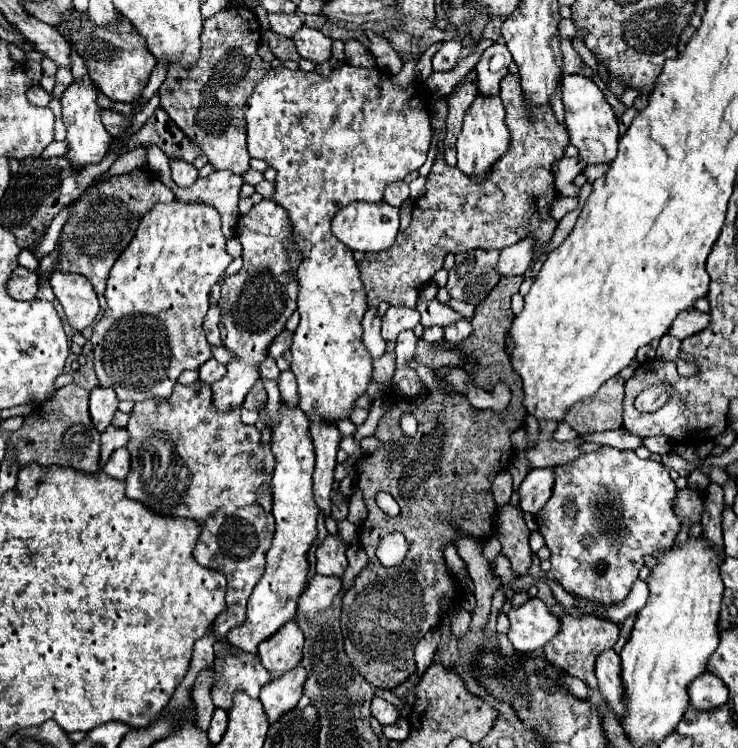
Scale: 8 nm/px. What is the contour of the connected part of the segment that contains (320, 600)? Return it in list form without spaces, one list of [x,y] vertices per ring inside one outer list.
[[[314,574],[314,578],[310,580],[306,592],[300,596],[296,622],[298,620],[314,620],[314,616],[318,612],[332,606],[332,600],[340,592],[340,588],[342,588],[340,578],[332,578],[332,576],[326,578],[326,576]]]

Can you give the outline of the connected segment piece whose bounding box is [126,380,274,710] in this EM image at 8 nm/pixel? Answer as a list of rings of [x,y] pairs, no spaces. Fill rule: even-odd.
[[[196,380],[190,386],[176,384],[170,398],[162,400],[158,396],[148,398],[144,402],[136,402],[130,412],[128,422],[130,442],[128,450],[132,456],[132,468],[126,478],[126,496],[132,500],[140,500],[150,506],[150,510],[164,516],[184,516],[202,522],[202,534],[194,548],[194,558],[198,564],[208,566],[212,570],[220,570],[228,578],[226,590],[226,614],[220,614],[214,622],[216,634],[216,666],[218,668],[218,684],[212,688],[212,702],[216,708],[230,710],[232,694],[236,690],[246,692],[252,698],[258,698],[260,688],[270,682],[270,674],[260,664],[258,656],[246,656],[246,652],[226,652],[226,632],[246,618],[246,600],[252,594],[256,582],[264,572],[264,558],[274,538],[274,516],[266,514],[256,502],[256,490],[260,484],[270,484],[270,470],[274,464],[266,464],[270,450],[260,446],[260,432],[254,426],[246,426],[240,420],[240,408],[232,408],[230,412],[218,412],[212,402],[210,384]]]

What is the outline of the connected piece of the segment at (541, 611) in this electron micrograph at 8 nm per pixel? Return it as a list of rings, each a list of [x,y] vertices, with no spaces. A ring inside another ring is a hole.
[[[538,598],[528,600],[522,606],[514,606],[508,612],[510,630],[508,638],[516,652],[530,652],[544,648],[560,632],[560,622],[546,610],[546,604]]]

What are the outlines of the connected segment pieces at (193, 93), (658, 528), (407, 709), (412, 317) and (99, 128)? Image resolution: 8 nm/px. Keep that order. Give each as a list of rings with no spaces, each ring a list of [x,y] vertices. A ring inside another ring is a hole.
[[[228,6],[204,20],[202,52],[196,68],[184,70],[174,64],[160,86],[160,106],[176,122],[176,126],[194,142],[202,146],[204,156],[216,170],[232,170],[244,174],[250,168],[246,150],[244,104],[254,86],[270,70],[270,64],[258,56],[260,24],[248,6]]]
[[[602,446],[596,452],[580,454],[576,460],[556,466],[556,482],[550,500],[536,514],[540,534],[550,548],[554,578],[576,598],[602,604],[620,604],[628,598],[632,584],[644,568],[644,556],[656,556],[668,550],[680,532],[680,522],[672,510],[676,484],[662,462],[640,460],[634,450],[616,450]]]
[[[374,698],[372,700],[372,716],[382,724],[382,726],[388,726],[388,724],[396,724],[400,718],[408,718],[410,712],[412,712],[412,706],[404,706],[404,708],[398,708],[382,698]]]
[[[390,306],[382,318],[382,338],[386,342],[392,342],[402,330],[412,330],[418,322],[420,322],[420,316],[416,308]]]
[[[90,76],[82,78],[82,80],[74,80],[74,84],[70,84],[62,98],[62,122],[66,120],[66,142],[68,142],[68,162],[80,170],[88,164],[98,164],[102,162],[102,158],[108,154],[110,150],[110,142],[112,142],[112,136],[106,132],[104,124],[100,122],[100,108],[96,104],[96,86],[94,82],[90,80]]]

